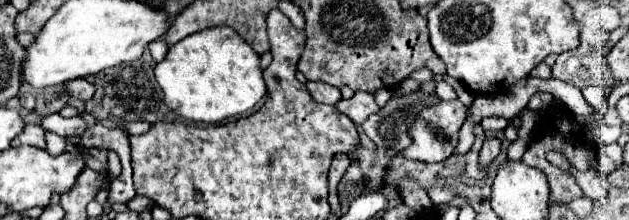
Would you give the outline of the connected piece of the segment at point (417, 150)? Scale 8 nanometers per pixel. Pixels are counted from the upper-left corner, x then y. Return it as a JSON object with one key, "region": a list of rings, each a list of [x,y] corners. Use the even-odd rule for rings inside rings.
{"region":[[[441,100],[435,108],[427,108],[411,126],[413,144],[403,152],[407,160],[443,162],[457,146],[457,134],[467,118],[467,108],[459,100]]]}

